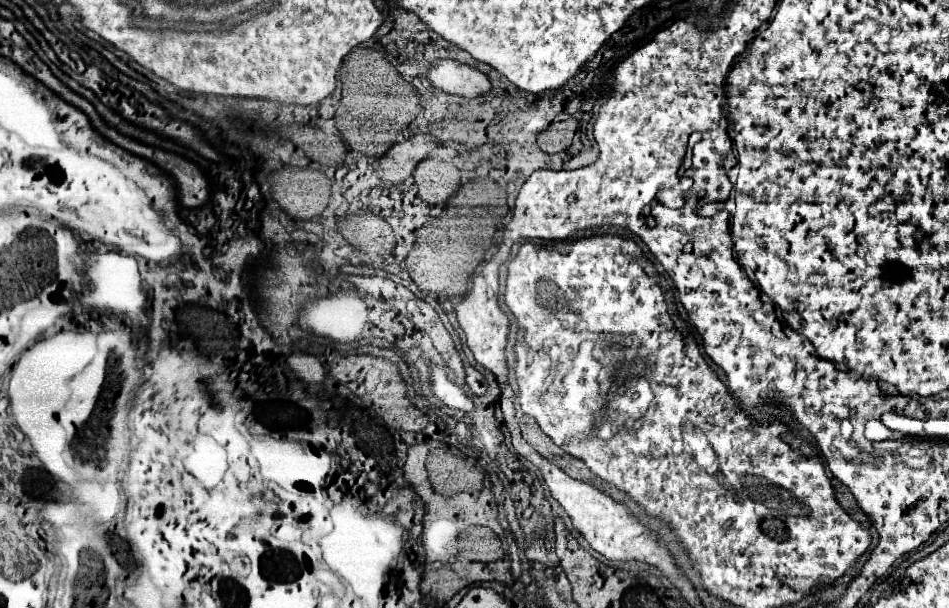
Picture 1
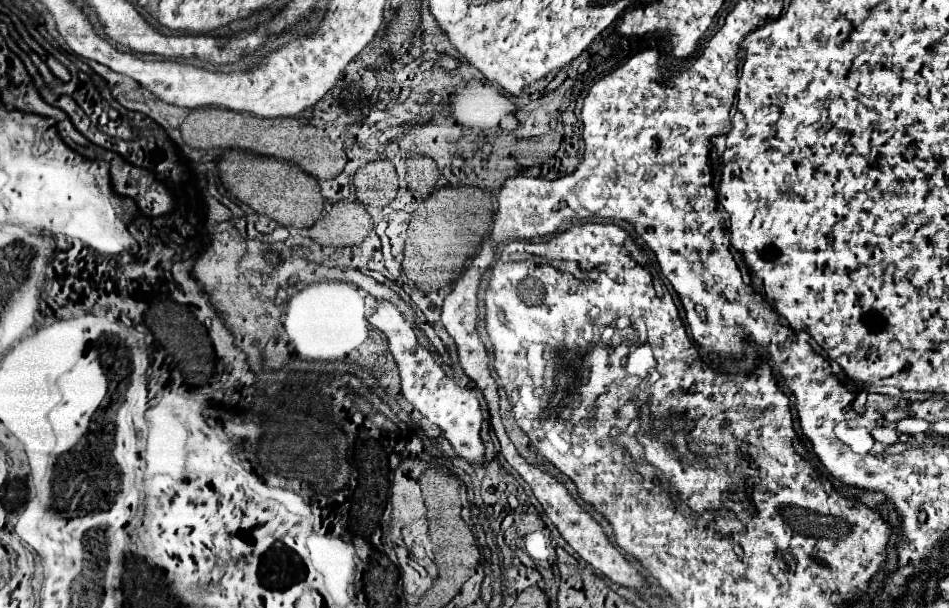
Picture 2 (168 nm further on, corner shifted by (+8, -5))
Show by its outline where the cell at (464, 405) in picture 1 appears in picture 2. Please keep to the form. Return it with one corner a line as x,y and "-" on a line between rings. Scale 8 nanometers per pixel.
379,300
375,314
369,316
367,322
387,336
389,352
395,358
401,374
401,394
405,396
405,400
413,404
427,420
437,424
443,430
443,436
451,442
457,456
469,462
477,470
477,474
483,476
485,446
479,436
483,418
475,390
461,388
459,384
455,384
453,378
443,372
443,368
433,360
433,354
417,342
413,326
403,318
403,314
399,314
399,310
391,302

